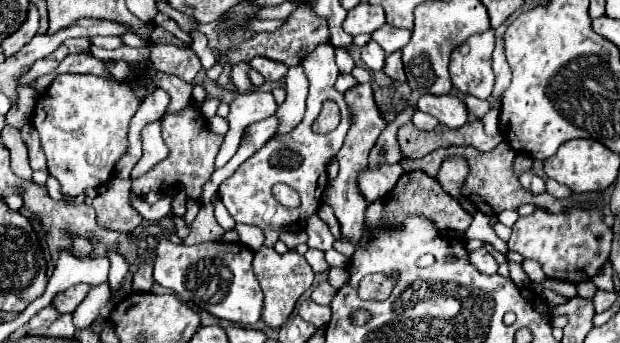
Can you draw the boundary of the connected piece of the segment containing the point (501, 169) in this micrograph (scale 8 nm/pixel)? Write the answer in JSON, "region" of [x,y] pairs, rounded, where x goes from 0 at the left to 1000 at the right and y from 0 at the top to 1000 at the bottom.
{"region":[[[806,417],[803,429],[797,429],[794,440],[787,446],[774,446],[771,434],[765,429],[719,429],[719,434],[703,434],[697,446],[690,446],[687,458],[681,464],[658,464],[652,458],[645,469],[645,481],[655,493],[655,499],[665,499],[665,493],[677,493],[677,499],[687,499],[690,510],[703,516],[706,510],[706,493],[710,493],[710,475],[716,475],[716,464],[729,458],[729,452],[748,452],[748,464],[755,464],[755,481],[758,481],[758,499],[755,499],[755,522],[748,528],[748,545],[742,545],[742,563],[745,574],[752,574],[761,598],[768,598],[777,621],[784,627],[803,627],[810,621],[813,609],[835,609],[839,598],[845,592],[861,592],[865,603],[877,603],[890,621],[903,621],[916,603],[932,603],[939,592],[948,592],[948,598],[958,598],[971,563],[926,563],[919,569],[916,580],[897,580],[884,563],[874,563],[874,569],[858,569],[852,557],[845,557],[845,545],[839,545],[839,528],[829,516],[826,504],[826,464],[829,464],[829,440],[819,429],[819,417]]]}

